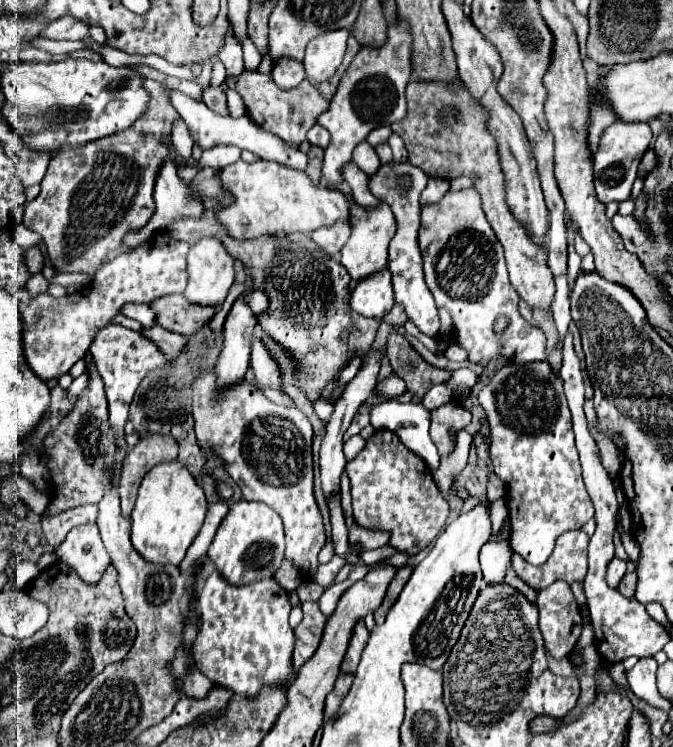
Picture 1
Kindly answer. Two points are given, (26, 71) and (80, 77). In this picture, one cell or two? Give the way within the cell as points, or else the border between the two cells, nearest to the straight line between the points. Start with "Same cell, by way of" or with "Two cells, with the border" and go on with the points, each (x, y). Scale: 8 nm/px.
Same cell, by way of (78, 78)

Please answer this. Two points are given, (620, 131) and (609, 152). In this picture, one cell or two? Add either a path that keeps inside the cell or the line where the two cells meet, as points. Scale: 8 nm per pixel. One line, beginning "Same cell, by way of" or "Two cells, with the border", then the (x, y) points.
Same cell, by way of (616, 142)

